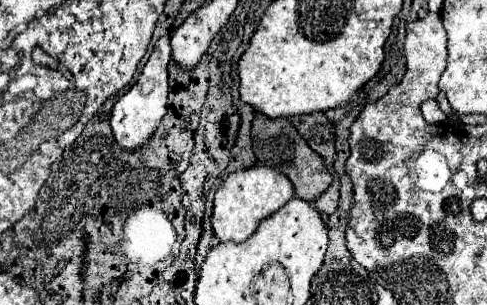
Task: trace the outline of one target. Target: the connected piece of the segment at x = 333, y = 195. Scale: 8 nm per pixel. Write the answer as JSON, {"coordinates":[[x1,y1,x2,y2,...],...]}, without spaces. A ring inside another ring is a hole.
{"coordinates":[[330,185,316,201,314,201,314,207,316,211,322,215,322,217,328,217,330,213,334,213,334,209,338,207,338,185]]}

